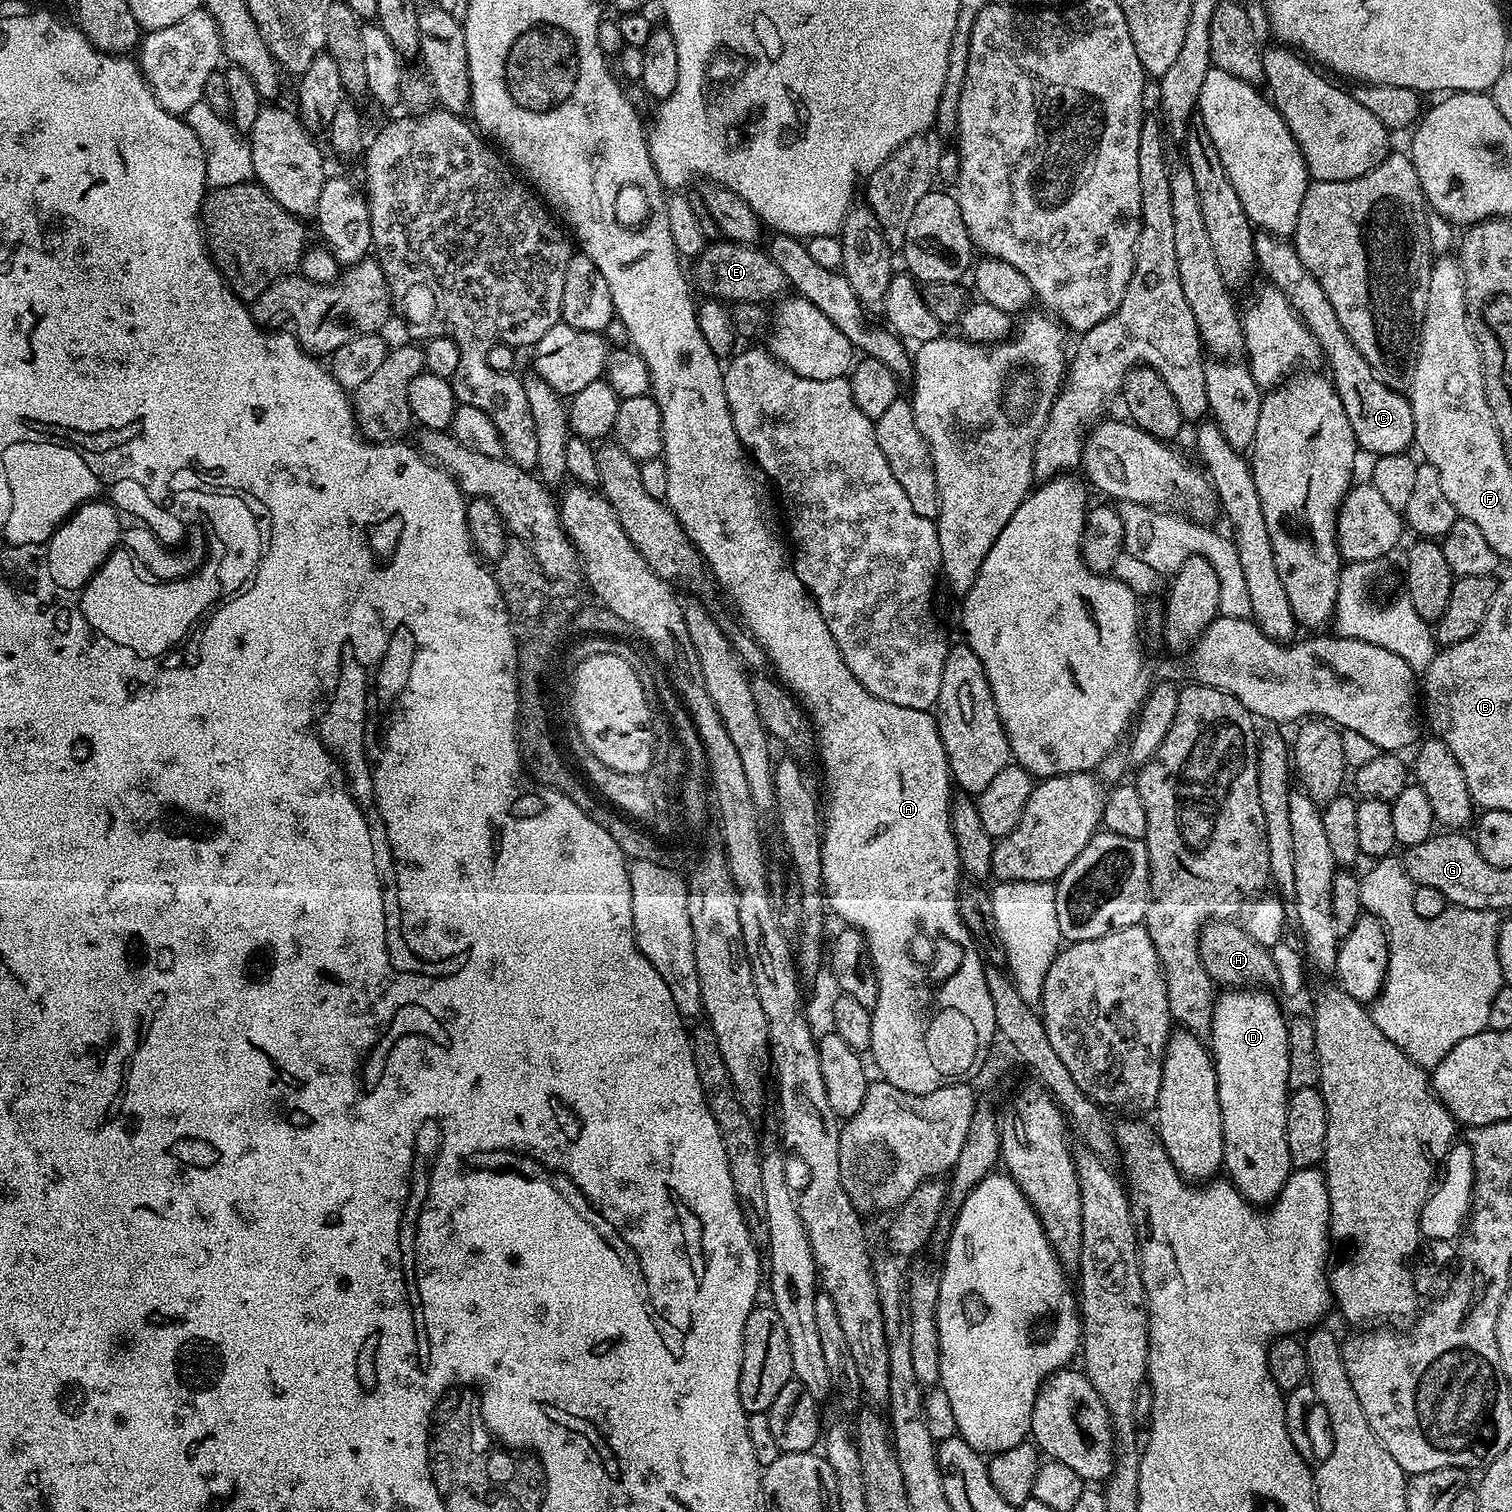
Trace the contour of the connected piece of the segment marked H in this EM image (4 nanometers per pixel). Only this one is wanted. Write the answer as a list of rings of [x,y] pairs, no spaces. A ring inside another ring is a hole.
[[[1228,918],[1209,920],[1200,932],[1202,966],[1213,985],[1223,986],[1228,990],[1275,989],[1278,985],[1278,970],[1274,966],[1271,951],[1265,945],[1254,942],[1254,938],[1250,938],[1250,934],[1239,923],[1231,924],[1232,922]]]

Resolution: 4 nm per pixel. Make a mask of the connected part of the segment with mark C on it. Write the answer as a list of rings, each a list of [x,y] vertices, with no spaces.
[[[1260,230],[1254,235],[1254,254],[1259,271],[1264,271],[1272,279],[1269,280],[1271,287],[1277,288],[1288,299],[1292,309],[1300,315],[1300,321],[1318,342],[1321,357],[1325,361],[1328,359],[1328,366],[1332,370],[1330,379],[1336,385],[1338,398],[1342,398],[1342,406],[1346,410],[1346,418],[1350,418],[1357,445],[1363,451],[1365,448],[1372,452],[1373,457],[1407,453],[1416,438],[1414,414],[1407,395],[1387,388],[1364,361],[1362,354],[1358,354],[1354,342],[1350,342],[1346,330],[1342,330],[1342,322],[1338,322],[1338,314],[1334,314],[1334,306],[1330,306],[1326,290],[1322,290],[1314,274],[1302,266],[1302,258],[1298,258],[1295,247],[1281,237]]]

